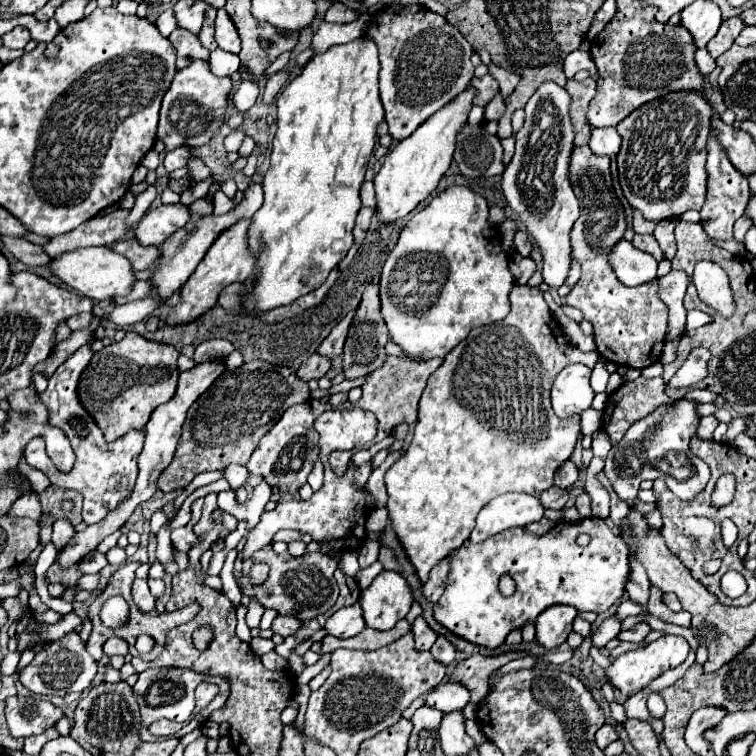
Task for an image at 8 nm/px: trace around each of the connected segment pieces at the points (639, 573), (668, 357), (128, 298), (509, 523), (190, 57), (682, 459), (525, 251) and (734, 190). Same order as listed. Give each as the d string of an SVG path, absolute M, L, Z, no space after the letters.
M630 550L630 564L632 564L632 574L628 574L628 586L626 586L626 594L634 600L640 602L644 606L644 614L646 614L646 602L648 602L648 576L644 566L640 566L640 562L636 562L634 550Z
M676 338L676 340L672 340L672 342L666 342L666 344L664 344L662 358L660 358L660 362L662 362L662 364L668 364L668 362L676 360L676 346L678 346L678 342L680 342L680 338Z
M138 280L138 282L132 284L132 290L124 298L112 298L112 304L126 304L126 302L132 302L132 300L140 300L146 294L150 294L152 290L154 288L152 288L150 280Z
M508 492L508 494L496 496L496 500L488 502L480 510L476 518L476 526L470 534L470 540L484 542L488 536L494 536L502 530L538 522L542 514L544 514L544 506L540 504L538 498L530 494Z
M176 28L170 38L172 46L176 48L176 66L178 68L186 68L190 62L194 60L208 60L210 52L200 44L198 36L188 32L188 30L182 30L182 28Z
M684 398L672 406L660 406L650 416L638 420L606 456L604 474L612 482L618 498L632 502L640 490L640 482L656 478L662 478L668 488L682 500L690 500L700 494L710 478L710 470L706 462L692 458L688 448L692 434L696 434L698 422L700 418L696 414L696 404Z
M520 230L520 232L516 234L514 244L516 244L516 252L518 252L520 256L530 256L530 252L532 252L532 248L534 248L532 240L528 238L528 234L526 234L524 230Z
M716 128L710 130L708 136L708 158L706 158L706 172L708 172L708 192L706 192L706 202L700 210L700 222L704 226L704 230L718 240L730 240L732 238L732 226L734 222L744 214L744 208L752 196L750 188L748 188L748 180L744 174L736 172L736 168L732 166L732 162L726 156L726 150L720 146L718 138L716 138Z

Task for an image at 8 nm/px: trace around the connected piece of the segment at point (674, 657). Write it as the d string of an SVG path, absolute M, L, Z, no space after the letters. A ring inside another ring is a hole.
M666 634L666 636L662 636L662 638L654 640L654 642L650 642L646 648L638 648L638 650L634 650L634 652L626 652L626 654L618 656L618 658L604 670L604 676L606 676L606 680L608 680L614 688L618 688L624 696L634 696L634 694L640 692L646 684L650 684L654 678L658 678L662 672L680 666L680 664L686 660L688 652L690 652L690 646L688 646L688 642L686 642L684 638Z

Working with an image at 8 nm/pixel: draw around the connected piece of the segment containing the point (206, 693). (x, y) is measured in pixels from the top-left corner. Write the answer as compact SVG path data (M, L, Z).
M200 684L196 688L198 692L198 698L196 698L196 710L194 712L200 712L210 700L214 700L214 696L218 694L218 686L216 684Z

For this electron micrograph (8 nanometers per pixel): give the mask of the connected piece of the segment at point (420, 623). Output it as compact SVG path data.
M422 616L416 618L416 622L412 624L412 634L414 634L414 640L416 640L416 650L430 650L430 646L436 642L436 632L428 628L428 624L424 622Z

